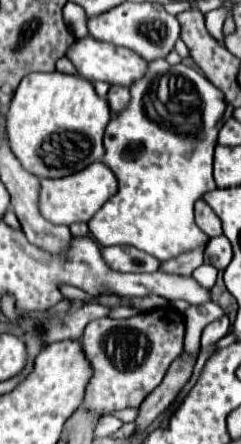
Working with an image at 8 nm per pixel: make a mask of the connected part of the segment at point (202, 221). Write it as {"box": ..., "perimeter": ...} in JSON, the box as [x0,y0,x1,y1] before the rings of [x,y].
{"box":[196,199,222,237],"perimeter":[[[204,199],[196,201],[196,225],[198,225],[208,237],[218,237],[218,235],[222,235],[220,219],[218,219],[218,215],[210,209],[210,205],[208,205]]]}

